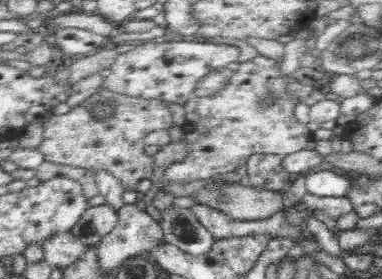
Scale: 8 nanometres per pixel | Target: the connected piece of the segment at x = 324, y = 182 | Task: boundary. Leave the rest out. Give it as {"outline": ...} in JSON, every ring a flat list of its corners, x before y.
{"outline":[[318,168,305,177,307,192,319,197,343,197,349,191,349,179,332,168]]}

